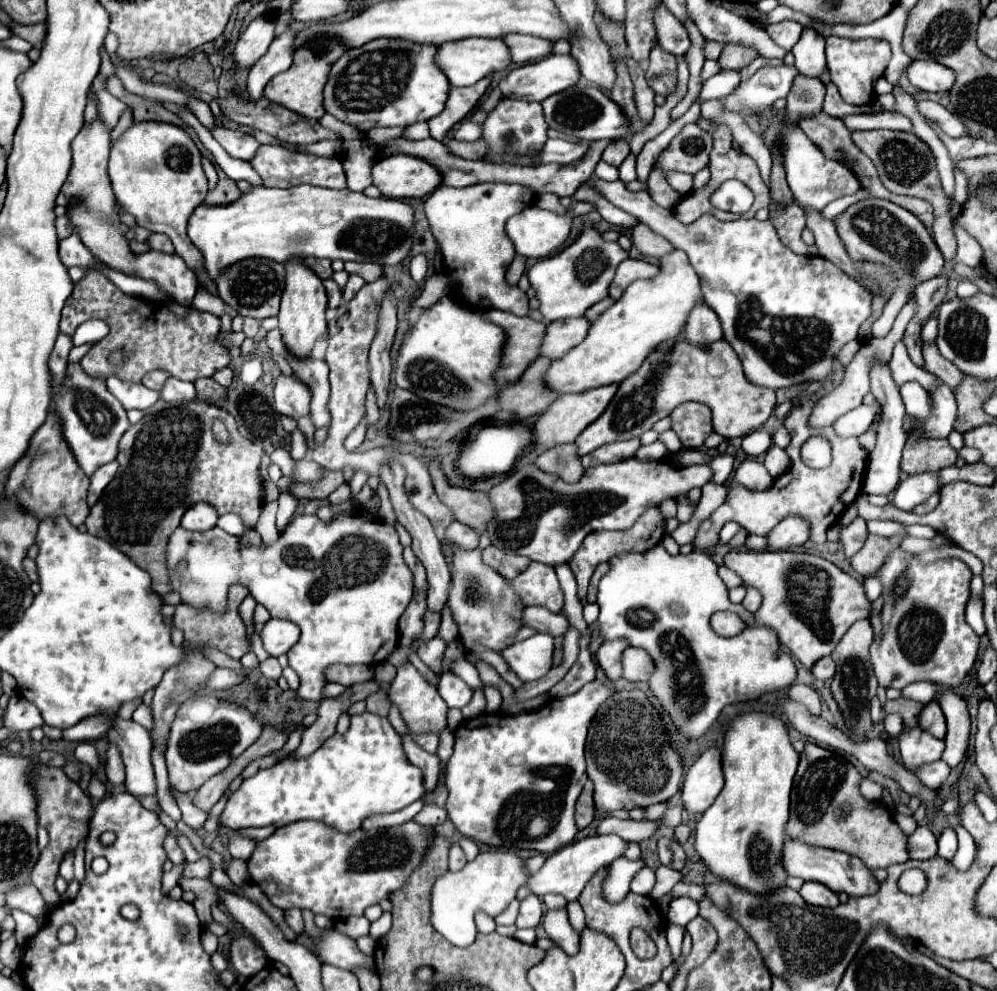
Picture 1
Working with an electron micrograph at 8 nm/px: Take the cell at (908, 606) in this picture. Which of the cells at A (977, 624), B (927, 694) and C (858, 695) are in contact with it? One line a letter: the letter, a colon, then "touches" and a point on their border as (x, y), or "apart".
A: touches (967, 621)
B: touches (924, 680)
C: touches (872, 662)

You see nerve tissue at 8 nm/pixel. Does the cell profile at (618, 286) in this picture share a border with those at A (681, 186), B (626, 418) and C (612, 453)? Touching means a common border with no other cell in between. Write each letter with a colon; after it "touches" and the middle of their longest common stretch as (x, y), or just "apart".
A: apart
B: apart
C: apart

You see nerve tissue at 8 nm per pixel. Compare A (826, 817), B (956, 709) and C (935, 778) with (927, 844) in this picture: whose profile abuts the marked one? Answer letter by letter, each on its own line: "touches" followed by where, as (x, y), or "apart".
A: touches (907, 849)
B: apart
C: apart

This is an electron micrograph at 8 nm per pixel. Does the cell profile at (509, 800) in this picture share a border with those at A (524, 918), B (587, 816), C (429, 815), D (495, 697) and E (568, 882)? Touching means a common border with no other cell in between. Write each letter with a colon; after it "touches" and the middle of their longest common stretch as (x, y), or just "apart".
A: apart
B: touches (575, 805)
C: touches (447, 813)
D: touches (493, 713)
E: touches (560, 848)

